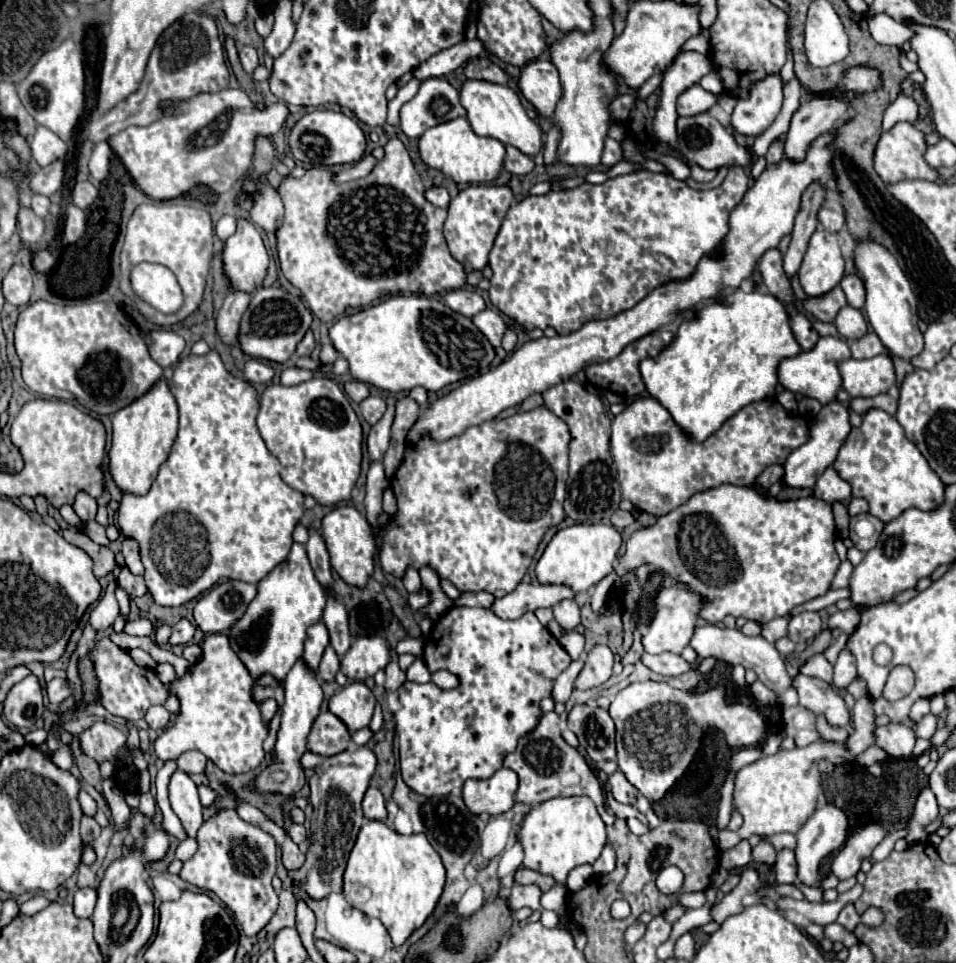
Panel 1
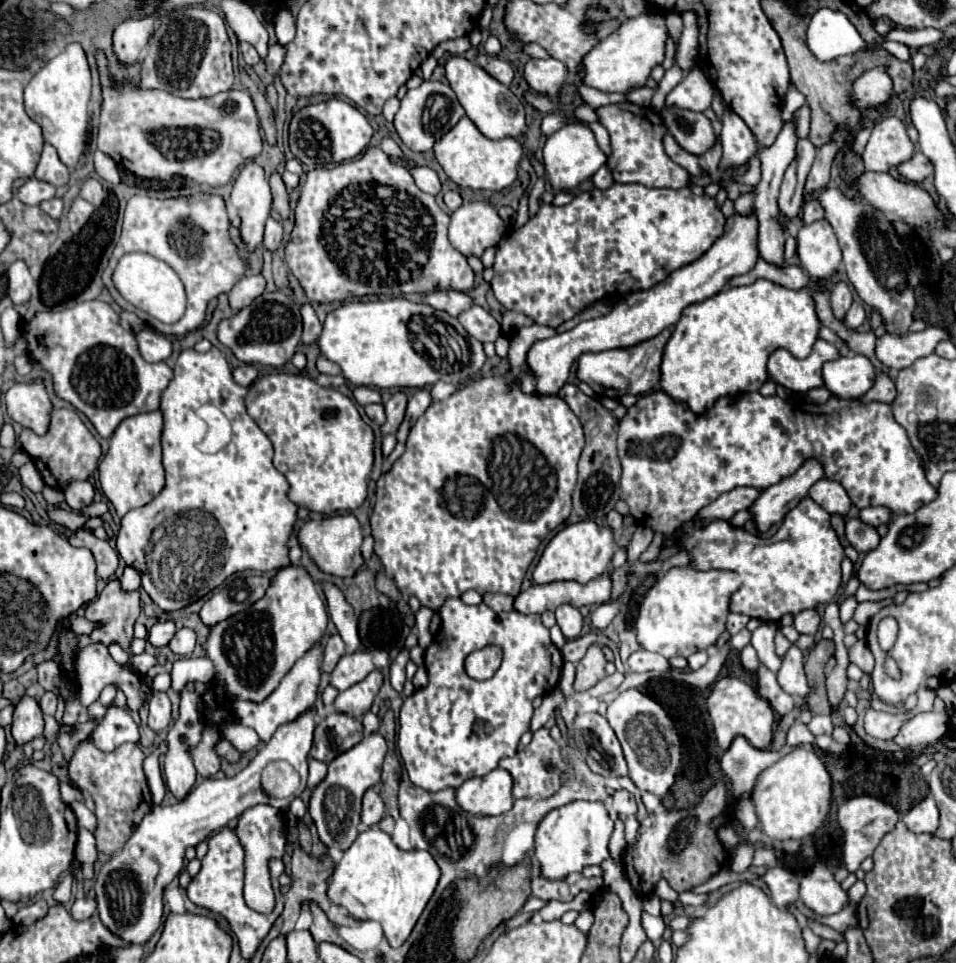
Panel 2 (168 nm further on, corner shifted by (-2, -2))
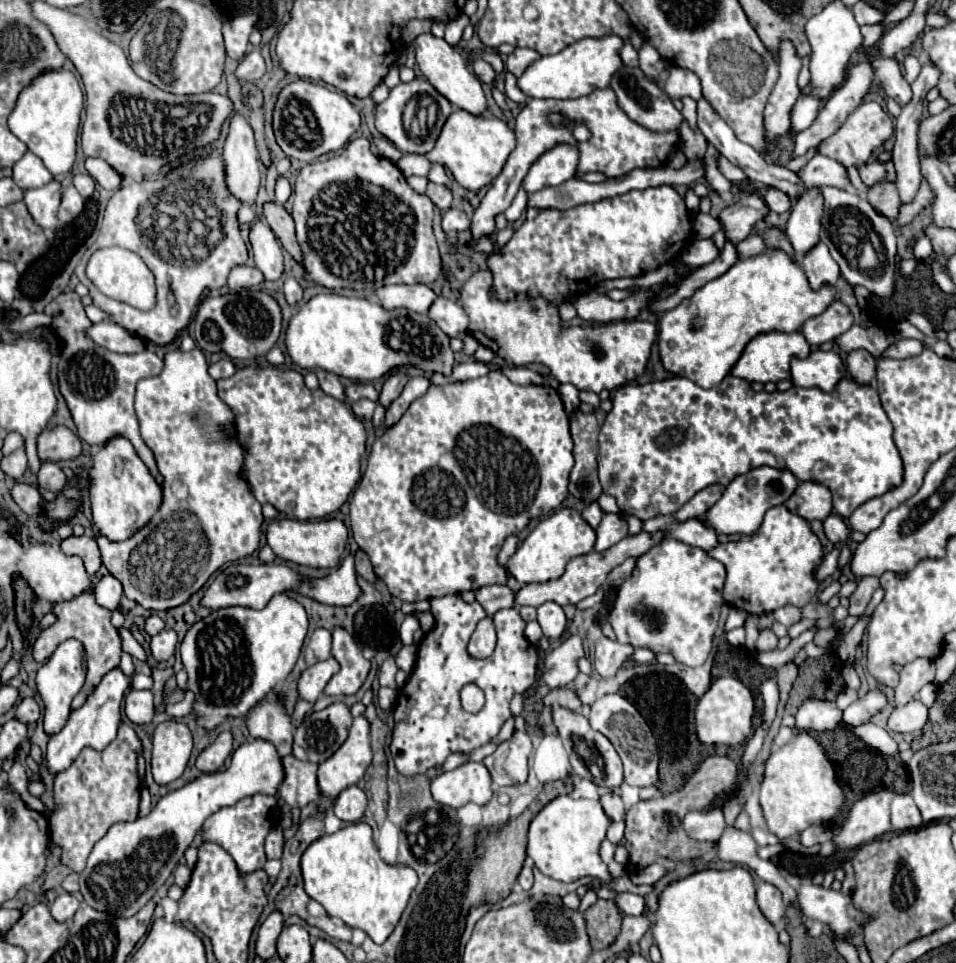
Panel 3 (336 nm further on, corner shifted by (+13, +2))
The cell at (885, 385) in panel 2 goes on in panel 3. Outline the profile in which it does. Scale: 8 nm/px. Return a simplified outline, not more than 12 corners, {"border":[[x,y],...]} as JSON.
{"border":[[866,350],[846,358],[850,378],[870,386],[876,378],[876,358]]}

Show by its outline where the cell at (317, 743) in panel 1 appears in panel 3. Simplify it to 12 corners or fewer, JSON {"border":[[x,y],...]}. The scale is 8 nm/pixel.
{"border":[[342,702],[308,714],[292,754],[324,762],[344,744],[350,708]]}

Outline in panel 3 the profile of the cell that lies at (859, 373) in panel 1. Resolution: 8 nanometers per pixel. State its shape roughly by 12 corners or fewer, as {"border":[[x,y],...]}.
{"border":[[836,352],[792,360],[792,382],[832,392],[846,378]]}

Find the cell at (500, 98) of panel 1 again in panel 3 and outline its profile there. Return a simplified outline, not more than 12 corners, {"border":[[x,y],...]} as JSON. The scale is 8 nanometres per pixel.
{"border":[[416,38],[426,80],[474,116],[488,112],[482,82],[454,46]]}

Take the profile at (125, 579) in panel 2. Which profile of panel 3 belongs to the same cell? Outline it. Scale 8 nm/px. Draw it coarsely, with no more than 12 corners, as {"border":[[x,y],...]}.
{"border":[[106,574],[94,586],[96,602],[116,610],[122,584]]}

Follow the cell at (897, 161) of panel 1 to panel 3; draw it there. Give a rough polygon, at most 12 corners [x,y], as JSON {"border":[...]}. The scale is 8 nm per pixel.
{"border":[[862,102],[820,154],[864,166],[894,134],[878,102]]}

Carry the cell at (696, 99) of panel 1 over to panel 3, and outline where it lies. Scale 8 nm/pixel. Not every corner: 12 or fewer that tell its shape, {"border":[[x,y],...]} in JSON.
{"border":[[672,66],[664,92],[670,98],[702,98],[694,72]]}

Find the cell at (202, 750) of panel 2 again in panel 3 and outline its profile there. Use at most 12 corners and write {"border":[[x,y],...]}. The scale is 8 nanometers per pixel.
{"border":[[224,732],[198,754],[200,772],[216,772],[230,752],[232,734]]}

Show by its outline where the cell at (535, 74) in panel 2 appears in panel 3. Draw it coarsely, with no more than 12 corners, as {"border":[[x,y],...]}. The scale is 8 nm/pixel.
{"border":[[516,48],[506,70],[516,78],[540,58],[534,50]]}

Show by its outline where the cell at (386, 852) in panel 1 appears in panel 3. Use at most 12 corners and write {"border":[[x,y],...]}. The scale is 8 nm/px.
{"border":[[366,822],[312,842],[306,894],[376,944],[418,884]]}

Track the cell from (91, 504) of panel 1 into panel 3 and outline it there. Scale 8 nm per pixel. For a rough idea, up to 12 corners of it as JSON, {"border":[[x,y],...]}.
{"border":[[42,462],[38,484],[60,492],[68,484],[64,470],[54,462]]}

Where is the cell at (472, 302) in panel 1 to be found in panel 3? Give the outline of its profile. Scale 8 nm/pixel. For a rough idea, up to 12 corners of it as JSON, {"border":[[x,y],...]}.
{"border":[[382,286],[374,292],[384,308],[426,312],[438,298],[432,288]]}

